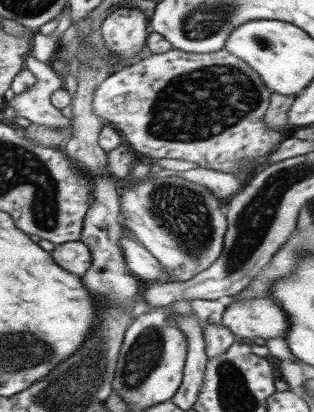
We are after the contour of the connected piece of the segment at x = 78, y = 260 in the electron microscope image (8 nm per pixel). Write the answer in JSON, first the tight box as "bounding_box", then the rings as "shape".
{"bounding_box":[53,241,93,277],"shape":[[[81,241],[56,244],[54,249],[53,255],[58,265],[73,274],[83,277],[93,265],[93,253],[88,245]]]}

